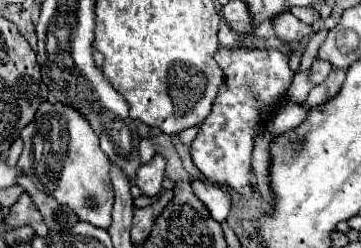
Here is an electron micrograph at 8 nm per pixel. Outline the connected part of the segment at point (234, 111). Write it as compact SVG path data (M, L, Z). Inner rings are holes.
M220 47L214 55L224 73L224 81L212 103L210 115L198 127L198 135L190 145L190 155L198 171L212 183L226 185L250 199L254 193L252 183L252 149L258 127L266 125L272 107L286 97L294 71L288 67L288 55L278 49L248 49Z

